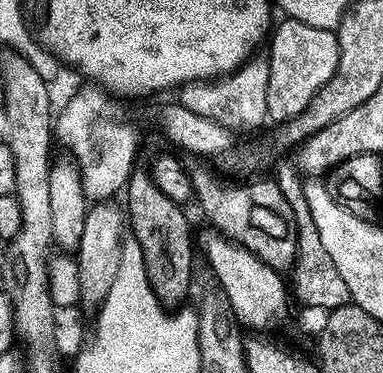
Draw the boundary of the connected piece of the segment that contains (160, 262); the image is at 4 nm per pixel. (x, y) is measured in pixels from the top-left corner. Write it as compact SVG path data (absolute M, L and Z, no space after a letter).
M141 165L133 168L127 186L127 194L124 210L127 212L127 227L137 240L135 246L143 249L143 265L146 266L147 281L155 293L155 297L166 309L177 309L189 295L189 286L193 283L193 247L195 251L195 241L191 239L189 233L189 219L184 215L182 204L176 203L162 189L156 185L150 172Z

